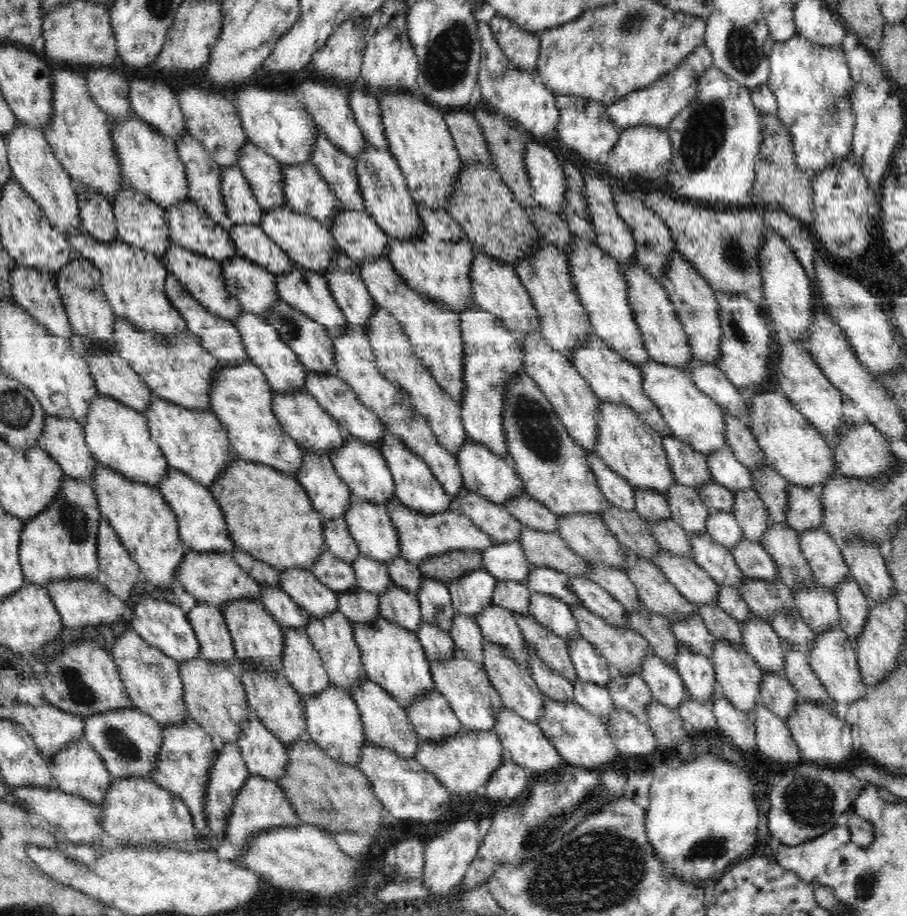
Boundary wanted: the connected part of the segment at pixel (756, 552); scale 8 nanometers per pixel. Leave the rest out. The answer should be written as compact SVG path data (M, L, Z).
M744 538L738 542L738 546L733 546L731 553L734 555L734 561L747 577L779 582L776 563L760 543Z

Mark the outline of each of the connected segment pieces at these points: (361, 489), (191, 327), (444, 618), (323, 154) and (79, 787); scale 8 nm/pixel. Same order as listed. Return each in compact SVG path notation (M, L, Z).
M348 433L344 434L344 444L334 448L329 457L334 469L342 477L342 481L348 485L353 497L374 505L384 506L388 500L394 498L396 483L394 483L386 459L382 457L382 453L375 446L367 444Z
M167 274L165 284L166 295L170 303L186 319L186 328L198 337L199 343L224 366L239 366L250 361L246 347L240 337L240 331L236 329L231 320L220 318L210 313L204 306L200 305L192 294L178 281L174 274Z
M424 578L420 592L416 596L424 622L429 622L446 631L452 628L452 620L457 610L453 608L446 583L434 578Z
M318 126L318 140L312 146L312 163L318 167L318 172L330 185L334 195L346 210L366 212L364 195L358 183L356 161L334 146L324 131Z
M83 737L80 741L72 742L54 758L50 758L48 767L52 772L55 785L68 794L90 800L95 805L104 806L104 798L111 789L113 781L102 757Z

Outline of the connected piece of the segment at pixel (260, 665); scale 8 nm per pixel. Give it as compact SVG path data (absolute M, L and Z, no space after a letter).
M244 600L222 604L220 610L226 619L230 635L234 641L235 656L243 666L262 672L281 672L284 654L284 631L279 622L264 608L261 600Z

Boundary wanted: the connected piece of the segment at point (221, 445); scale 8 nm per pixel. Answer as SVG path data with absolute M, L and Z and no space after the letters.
M157 395L152 396L148 408L142 412L152 441L160 445L169 466L186 474L198 484L212 486L236 456L230 451L228 431L210 410L188 410Z

